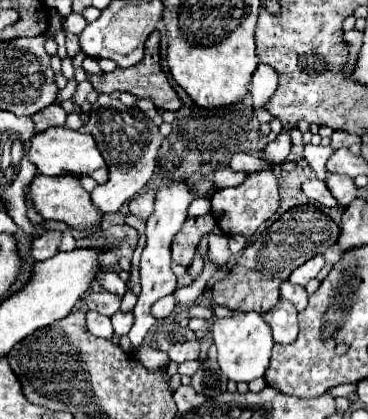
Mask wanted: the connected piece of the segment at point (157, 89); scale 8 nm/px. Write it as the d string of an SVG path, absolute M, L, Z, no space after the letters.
M153 31L145 43L145 57L127 69L115 69L113 73L103 73L103 75L93 75L87 73L87 79L93 83L97 93L113 93L113 91L127 91L135 97L149 97L157 109L169 109L169 111L177 111L181 107L181 101L177 97L177 93L173 91L173 87L167 81L167 75L163 73L161 65L159 65L159 31Z

